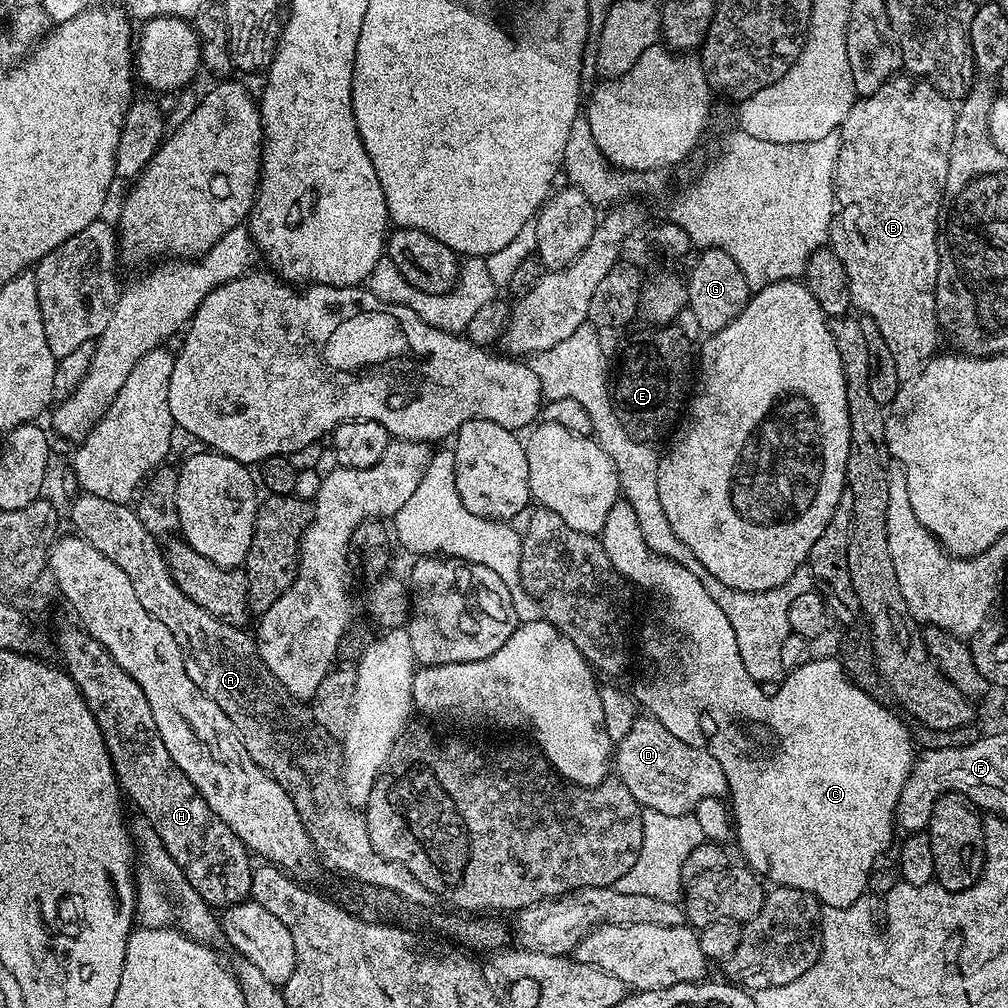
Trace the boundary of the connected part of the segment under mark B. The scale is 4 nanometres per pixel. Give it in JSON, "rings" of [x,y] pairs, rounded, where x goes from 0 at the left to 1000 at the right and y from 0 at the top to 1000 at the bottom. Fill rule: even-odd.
{"rings":[[[890,73],[862,95],[854,95],[832,125],[834,137],[828,174],[828,215],[821,239],[839,268],[845,301],[856,313],[871,319],[879,341],[893,350],[896,378],[911,375],[921,358],[930,352],[929,277],[931,244],[929,226],[938,188],[942,145],[946,141],[948,107],[923,80],[904,73]]]}

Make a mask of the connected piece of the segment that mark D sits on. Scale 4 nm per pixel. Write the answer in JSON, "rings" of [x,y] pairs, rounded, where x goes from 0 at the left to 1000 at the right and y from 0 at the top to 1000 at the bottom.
{"rings":[[[642,708],[632,709],[627,723],[609,742],[609,766],[619,777],[621,784],[629,788],[636,802],[653,808],[689,807],[696,792],[718,792],[722,789],[720,768],[709,752],[700,744],[669,732],[657,716]]]}

